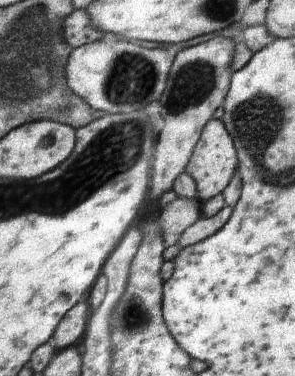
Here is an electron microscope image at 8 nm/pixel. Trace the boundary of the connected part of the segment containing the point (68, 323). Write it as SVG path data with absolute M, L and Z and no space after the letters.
M83 300L78 305L74 305L74 308L64 317L54 333L54 341L52 342L58 350L72 347L78 343L78 339L84 335L89 311L90 307Z

